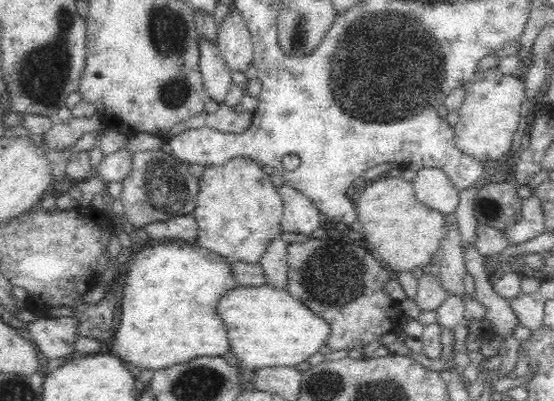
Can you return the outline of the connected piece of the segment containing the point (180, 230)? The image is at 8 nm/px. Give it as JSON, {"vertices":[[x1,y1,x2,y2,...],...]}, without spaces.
{"vertices":[[193,214,155,221,144,226,144,229,151,239,181,242,185,245,195,245,198,235,198,224]]}

